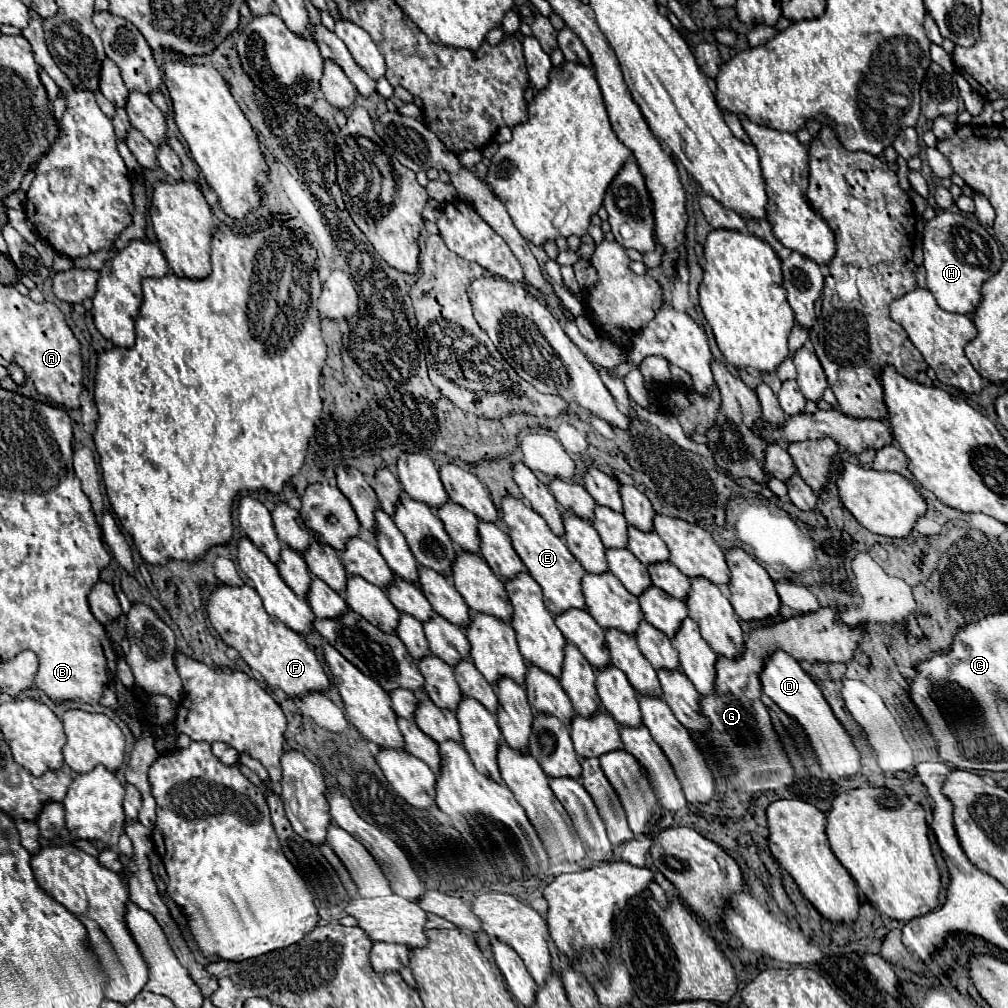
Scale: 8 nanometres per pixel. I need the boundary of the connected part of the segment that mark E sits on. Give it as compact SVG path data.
M511 496L503 500L503 520L509 526L509 538L515 552L523 560L531 578L543 588L543 602L547 610L553 616L559 616L571 608L587 610L585 598L581 592L581 580L585 576L585 568L569 552L565 542L551 532L547 522L537 512L533 512L523 500L517 500Z

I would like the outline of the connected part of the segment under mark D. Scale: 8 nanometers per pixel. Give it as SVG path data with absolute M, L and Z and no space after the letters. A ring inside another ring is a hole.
M777 650L763 666L761 686L763 686L763 692L783 712L787 712L791 718L795 718L803 726L803 730L805 730L805 734L807 734L807 738L809 738L809 742L811 742L811 746L815 750L815 756L817 756L821 768L829 776L849 778L849 776L855 776L861 770L861 756L855 750L851 736L841 726L841 722L835 718L829 702L825 700L823 692L819 690L819 686L813 682L813 678L801 668L801 664L795 658L791 658L783 650Z

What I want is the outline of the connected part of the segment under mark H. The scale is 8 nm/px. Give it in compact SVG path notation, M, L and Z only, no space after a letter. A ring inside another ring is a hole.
M949 210L925 222L923 256L927 270L927 288L937 304L947 312L971 314L981 302L981 286L1001 268L1001 252L995 238L977 222L977 218L953 214Z

